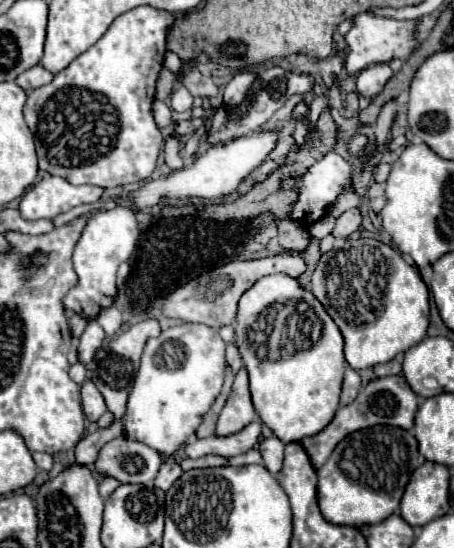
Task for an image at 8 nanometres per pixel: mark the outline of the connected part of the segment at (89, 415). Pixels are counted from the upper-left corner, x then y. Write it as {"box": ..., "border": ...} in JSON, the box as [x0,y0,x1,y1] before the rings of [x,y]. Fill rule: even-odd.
{"box":[82,381,106,421],"border":[[[84,381],[84,385],[82,385],[82,409],[84,409],[84,415],[88,421],[98,421],[100,415],[106,413],[104,397],[92,381]]]}

